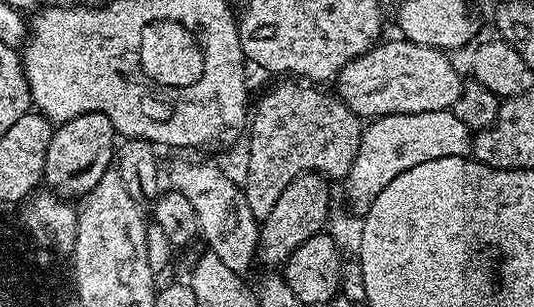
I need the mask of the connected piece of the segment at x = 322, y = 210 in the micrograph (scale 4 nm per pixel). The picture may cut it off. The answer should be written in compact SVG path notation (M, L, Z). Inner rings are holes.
M305 171L277 197L273 209L269 209L267 215L261 219L257 252L260 260L282 265L287 262L293 249L299 247L310 235L320 234L324 230L328 212L333 207L331 191L327 188L327 183L328 180L319 172Z

